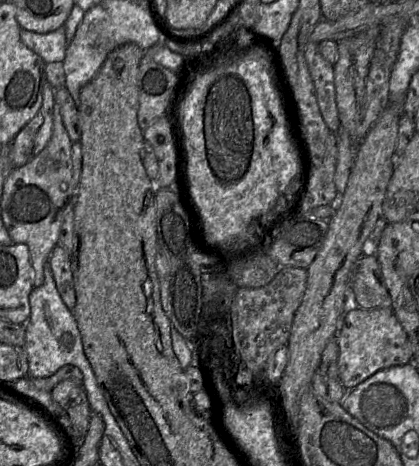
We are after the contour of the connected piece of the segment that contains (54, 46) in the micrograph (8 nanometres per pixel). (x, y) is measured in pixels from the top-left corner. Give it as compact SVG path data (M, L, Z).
M64 24L48 33L36 33L21 28L20 38L24 45L39 55L45 63L64 61L67 48Z

